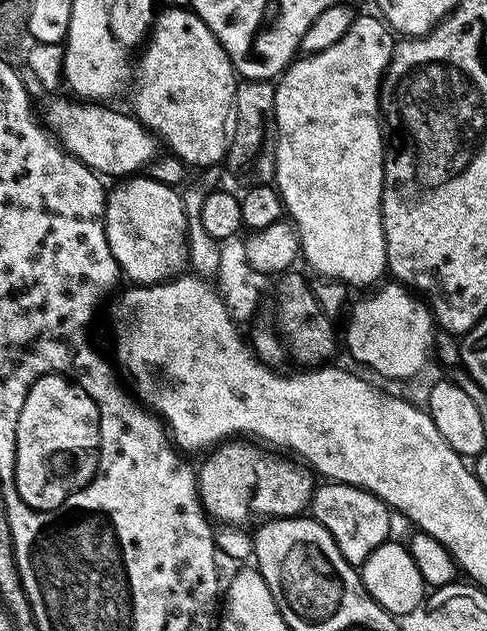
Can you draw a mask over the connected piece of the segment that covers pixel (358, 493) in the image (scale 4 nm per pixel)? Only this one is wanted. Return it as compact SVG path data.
M319 483L314 489L314 497L310 499L308 512L313 519L319 520L326 527L328 534L332 534L336 546L340 546L340 554L344 554L346 561L355 566L361 566L368 554L376 550L376 546L391 539L391 509L371 492L351 484Z

